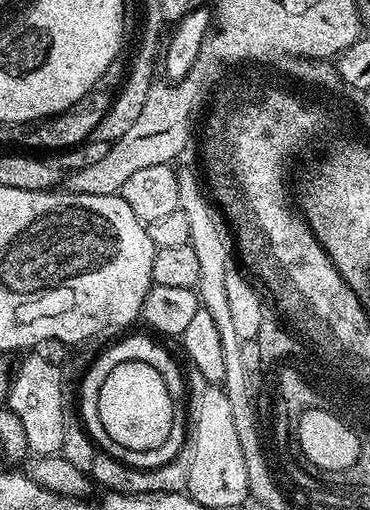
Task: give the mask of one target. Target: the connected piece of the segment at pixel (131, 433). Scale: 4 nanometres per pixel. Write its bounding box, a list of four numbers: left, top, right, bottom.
[105,363,180,452]

